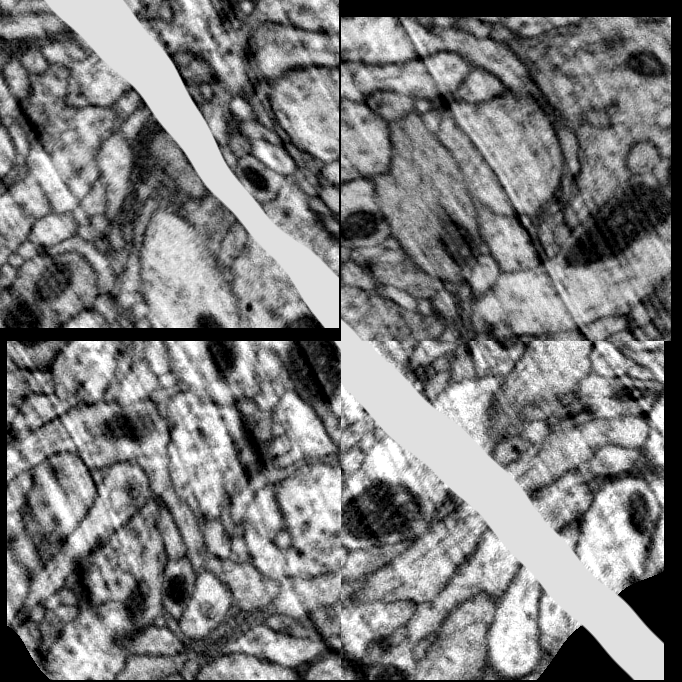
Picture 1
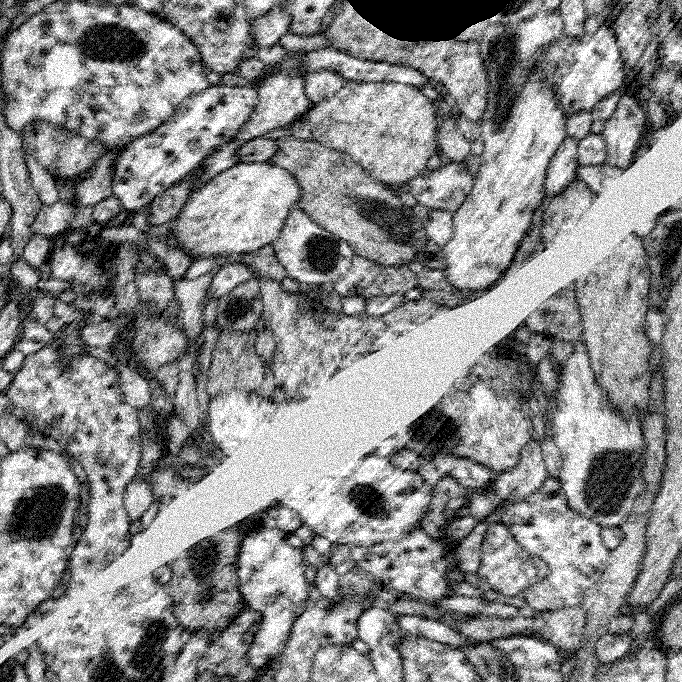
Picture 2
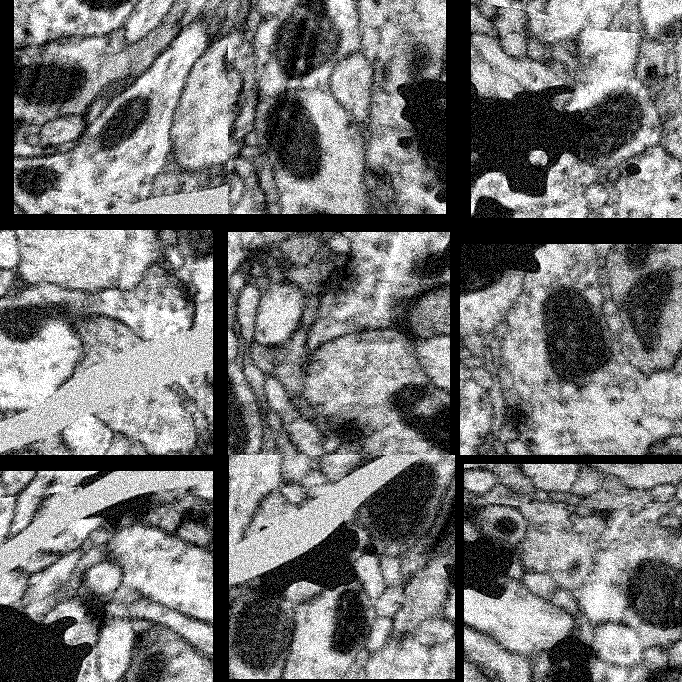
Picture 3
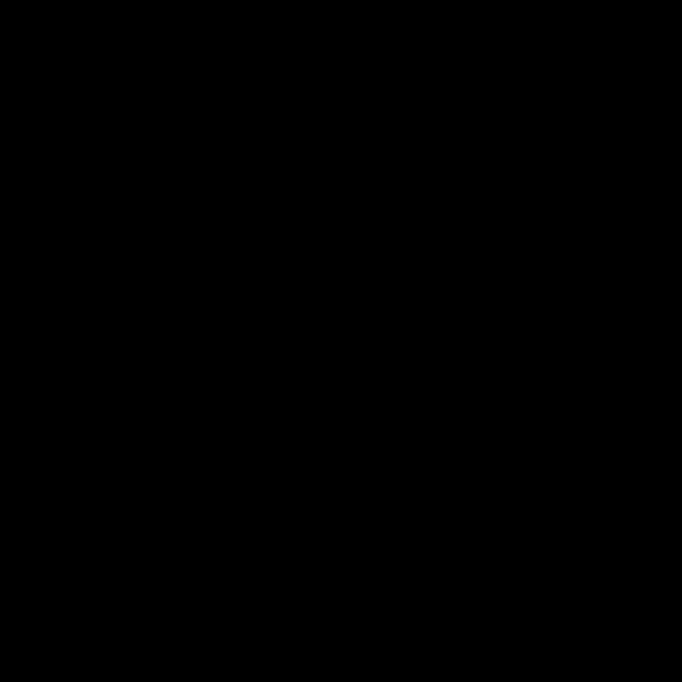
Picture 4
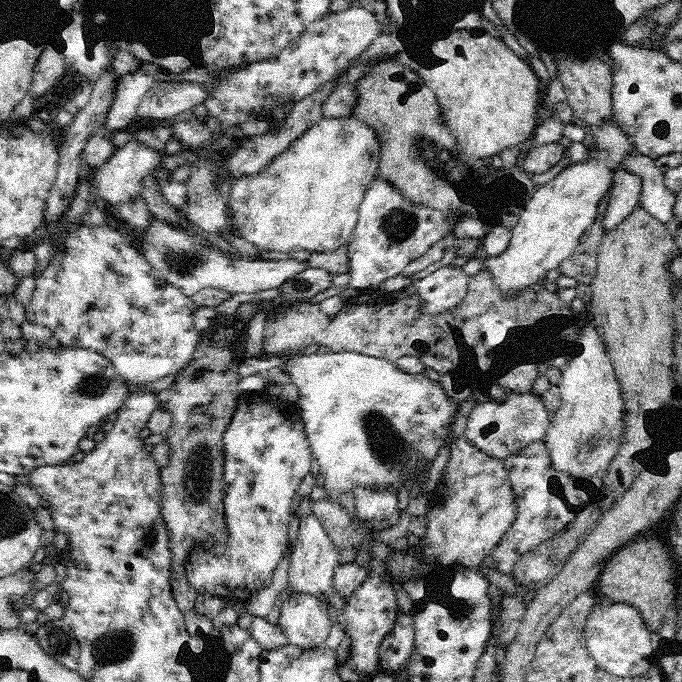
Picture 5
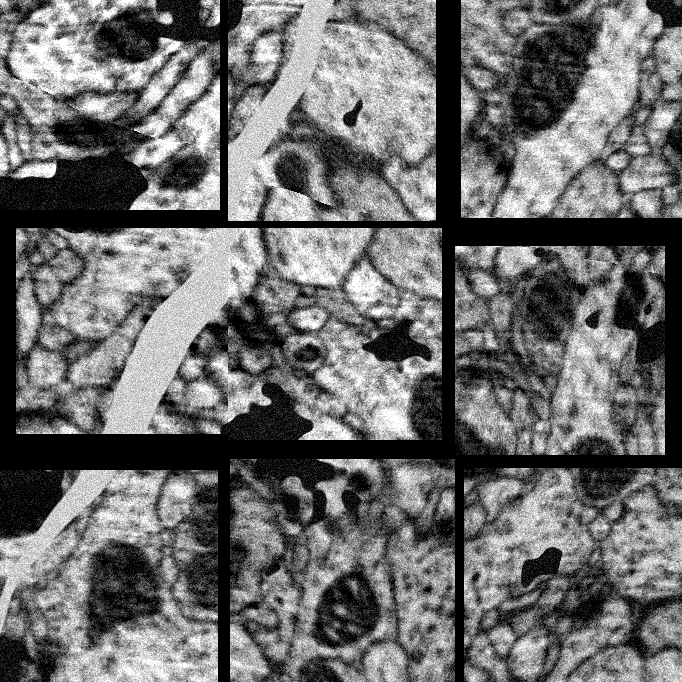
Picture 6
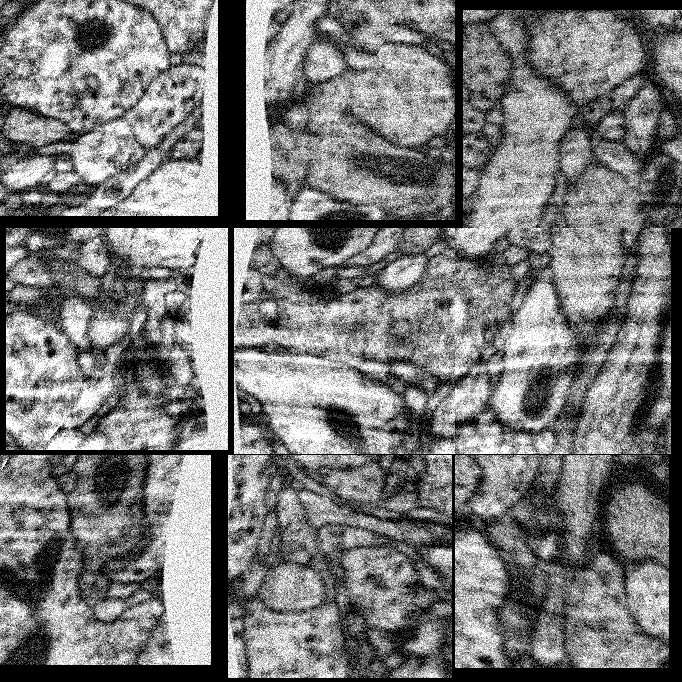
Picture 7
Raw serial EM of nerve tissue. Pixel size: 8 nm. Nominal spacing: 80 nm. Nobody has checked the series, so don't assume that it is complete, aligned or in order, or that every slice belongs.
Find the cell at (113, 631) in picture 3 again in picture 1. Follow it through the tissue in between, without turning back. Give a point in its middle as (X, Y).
(49, 230)

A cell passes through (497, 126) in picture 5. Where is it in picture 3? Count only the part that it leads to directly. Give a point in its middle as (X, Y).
(79, 239)

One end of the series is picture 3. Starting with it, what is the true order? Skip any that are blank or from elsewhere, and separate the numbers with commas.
3, 6, 1, 2, 7, 5

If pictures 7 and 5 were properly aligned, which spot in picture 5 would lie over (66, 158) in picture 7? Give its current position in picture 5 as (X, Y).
(198, 98)

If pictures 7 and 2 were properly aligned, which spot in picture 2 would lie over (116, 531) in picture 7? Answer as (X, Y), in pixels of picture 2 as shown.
(215, 616)

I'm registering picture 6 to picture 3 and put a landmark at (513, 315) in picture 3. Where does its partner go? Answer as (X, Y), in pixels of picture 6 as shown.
(59, 565)

